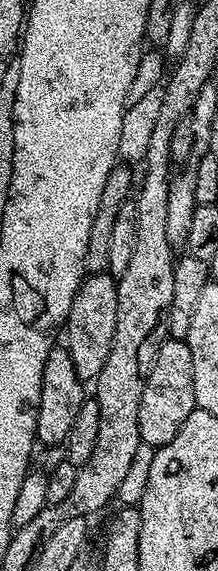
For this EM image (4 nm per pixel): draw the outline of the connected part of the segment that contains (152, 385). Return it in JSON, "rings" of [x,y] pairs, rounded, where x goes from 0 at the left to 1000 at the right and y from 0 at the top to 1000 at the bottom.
{"rings":[[[761,590],[683,646],[683,657],[656,680],[656,701],[638,701],[638,764],[670,783],[757,781],[803,771],[803,757],[839,750],[839,736],[904,716],[894,708],[894,644],[876,644],[876,609],[826,592]]]}

